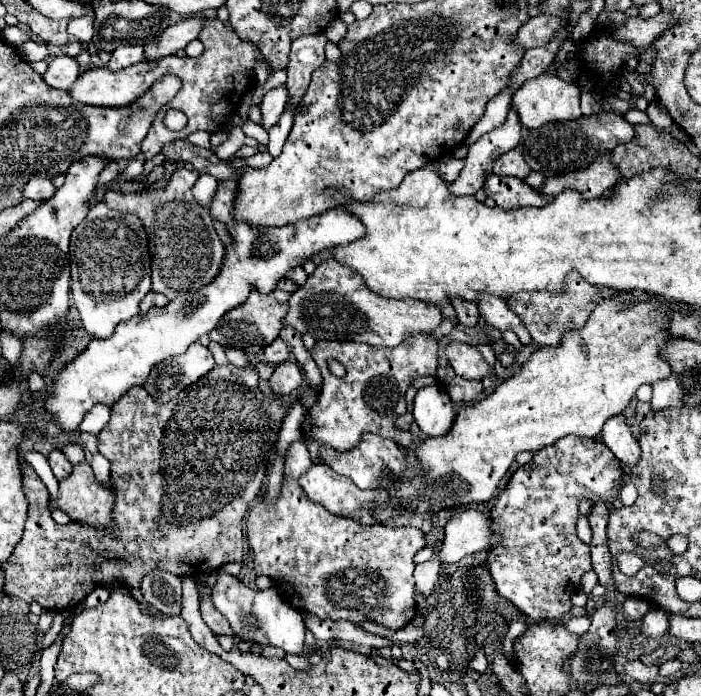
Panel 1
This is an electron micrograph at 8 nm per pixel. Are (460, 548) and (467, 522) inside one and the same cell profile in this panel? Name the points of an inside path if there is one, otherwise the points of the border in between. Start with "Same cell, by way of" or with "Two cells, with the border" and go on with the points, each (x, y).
Same cell, by way of (459, 535)

